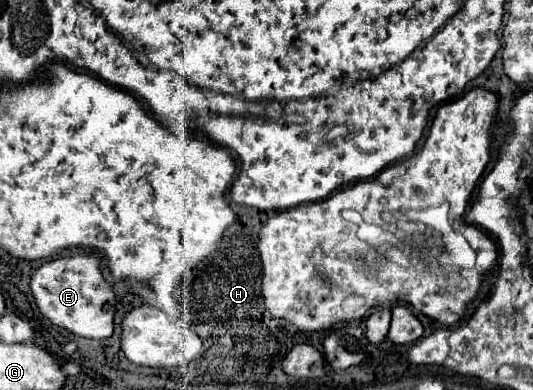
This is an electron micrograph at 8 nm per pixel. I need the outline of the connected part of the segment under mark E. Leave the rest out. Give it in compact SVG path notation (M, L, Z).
M74 254L42 264L32 280L30 290L38 310L56 326L82 338L110 338L114 330L114 292L104 282L98 258L92 254Z

